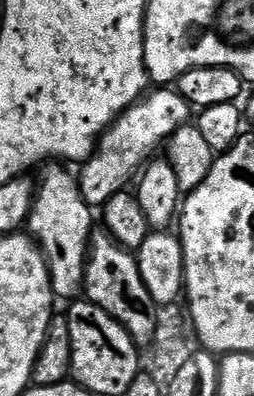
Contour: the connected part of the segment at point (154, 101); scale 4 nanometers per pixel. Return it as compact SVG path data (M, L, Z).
M159 86L148 91L143 99L125 109L107 127L95 145L95 153L82 161L77 179L84 202L93 210L102 209L109 198L128 191L145 165L164 147L178 128L188 127L193 109L177 90Z

